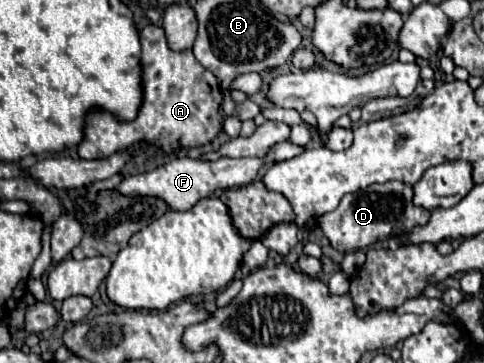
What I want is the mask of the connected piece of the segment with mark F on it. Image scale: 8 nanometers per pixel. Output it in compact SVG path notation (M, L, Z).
M287 139L283 143L277 143L263 159L255 159L255 157L251 157L251 159L247 159L247 157L241 157L241 159L219 157L215 161L203 161L203 159L199 161L199 159L191 159L191 157L173 157L171 161L157 165L153 171L131 175L131 177L123 179L121 185L115 187L115 191L121 193L121 195L127 195L127 197L135 197L135 195L157 197L157 199L163 199L169 205L169 209L173 209L173 211L189 211L199 199L209 197L217 189L225 191L225 189L241 187L241 185L247 185L247 183L255 181L257 171L261 169L261 165L265 161L285 161L285 159L291 159L299 153L303 153L303 147L297 147Z

